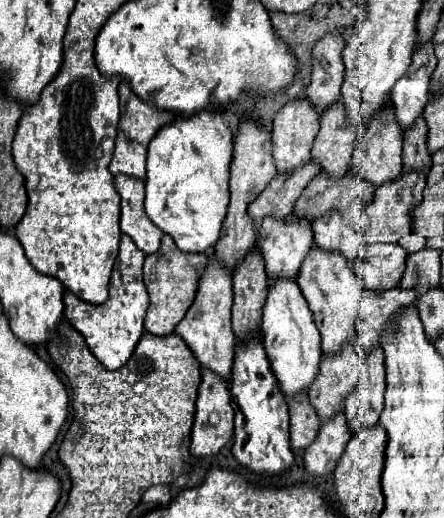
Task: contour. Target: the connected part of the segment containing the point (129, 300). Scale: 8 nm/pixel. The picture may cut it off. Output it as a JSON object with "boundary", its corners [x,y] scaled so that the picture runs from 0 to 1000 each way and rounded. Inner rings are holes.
{"boundary":[[[275,452],[270,467],[270,490],[252,525],[248,541],[248,571],[234,587],[207,591],[198,583],[180,583],[158,560],[144,568],[144,610],[162,629],[194,653],[198,672],[207,683],[243,710],[243,714],[266,714],[288,699],[297,687],[315,649],[324,645],[324,614],[333,598],[333,564],[324,552],[320,537],[320,510],[324,510],[329,490],[311,483],[311,475],[297,467],[293,456]]]}

